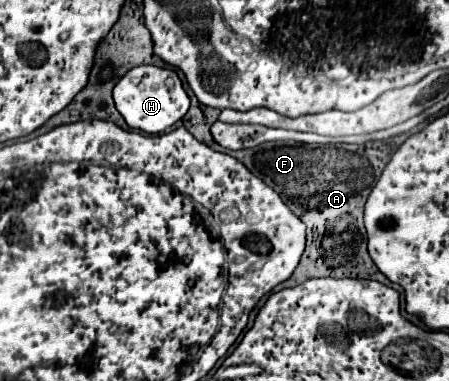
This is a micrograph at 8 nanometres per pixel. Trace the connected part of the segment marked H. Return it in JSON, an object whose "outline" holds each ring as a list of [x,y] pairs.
{"outline":[[[141,66],[127,72],[113,90],[115,106],[119,114],[125,118],[129,128],[143,130],[147,134],[161,134],[175,122],[179,122],[189,110],[189,96],[181,86],[181,80],[175,70],[157,68],[157,66]]]}

